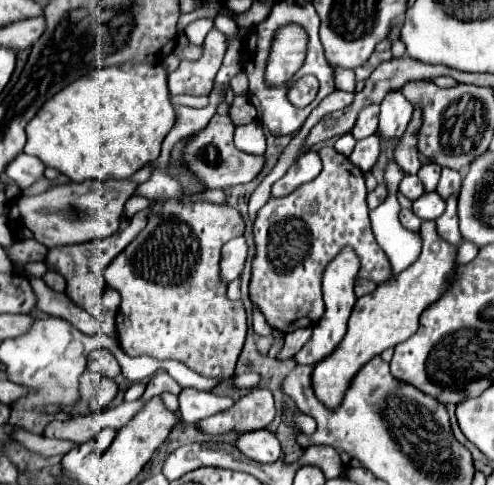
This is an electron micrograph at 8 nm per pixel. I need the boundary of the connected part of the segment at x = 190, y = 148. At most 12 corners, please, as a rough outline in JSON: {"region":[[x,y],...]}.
{"region":[[215,115],[171,157],[211,189],[249,183],[265,155],[233,145],[229,115]]}

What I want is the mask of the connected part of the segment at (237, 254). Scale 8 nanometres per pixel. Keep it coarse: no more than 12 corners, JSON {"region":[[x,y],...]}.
{"region":[[245,237],[225,243],[221,277],[231,283],[247,259]]}

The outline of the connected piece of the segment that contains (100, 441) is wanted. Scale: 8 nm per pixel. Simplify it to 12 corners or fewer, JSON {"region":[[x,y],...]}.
{"region":[[101,429],[93,437],[95,453],[101,455],[113,443],[115,429]]}

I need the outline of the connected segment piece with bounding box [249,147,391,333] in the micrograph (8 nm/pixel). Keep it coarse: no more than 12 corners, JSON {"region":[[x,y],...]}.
{"region":[[359,167],[323,171],[257,213],[249,297],[273,329],[313,327],[325,265],[353,245],[357,277],[391,263]]}

